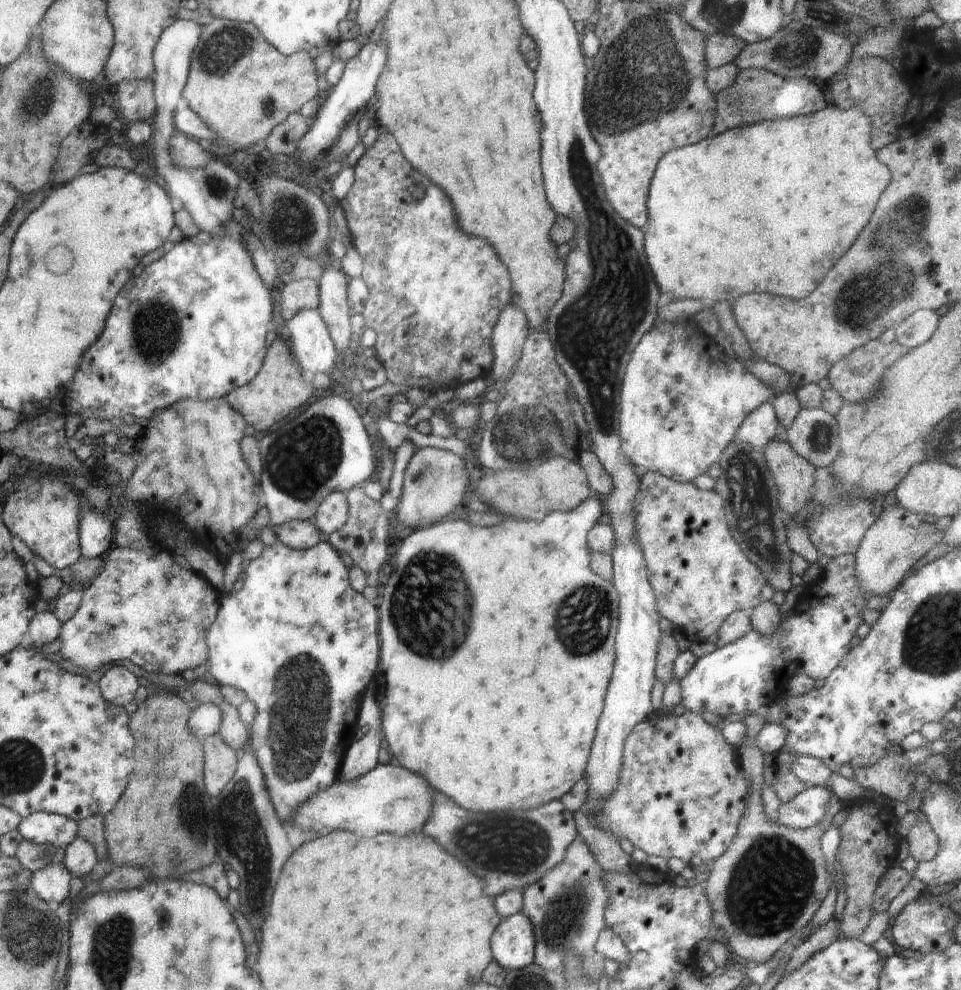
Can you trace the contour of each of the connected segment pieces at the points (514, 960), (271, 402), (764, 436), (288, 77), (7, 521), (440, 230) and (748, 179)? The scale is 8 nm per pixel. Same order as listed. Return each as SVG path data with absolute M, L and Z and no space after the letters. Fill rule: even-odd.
M524 911L501 920L490 938L493 960L507 971L534 963L535 944L534 926Z
M284 335L278 336L267 348L260 372L252 382L248 382L242 388L232 390L226 400L236 412L240 412L246 420L246 424L254 426L259 436L272 430L272 426L280 420L284 420L290 412L302 408L315 390L310 377L304 375L300 366L297 364L290 349L284 342Z
M762 403L756 410L753 410L738 428L734 440L750 444L752 448L763 452L770 440L776 438L776 428L778 427L778 417L776 416L772 403Z
M212 18L208 24L202 25L200 40L191 54L189 75L183 90L183 103L198 114L206 122L206 126L228 144L228 148L240 150L246 146L263 145L272 129L284 122L287 116L298 113L308 100L322 97L314 63L306 51L296 52L294 56L284 58L272 44L264 40L264 36L252 24Z
M62 473L54 475L54 480L50 478L40 478L40 476L25 476L19 479L24 480L24 484L17 484L16 487L9 492L5 501L2 516L4 524L11 529L14 536L18 536L30 550L38 556L41 556L53 566L56 571L62 568L68 568L70 564L80 560L80 546L78 546L78 526L80 526L80 498L83 494L80 490L76 490L70 484L66 484L61 477Z
M381 130L377 140L372 146L366 149L366 152L360 157L354 166L355 181L344 198L338 203L342 206L342 210L347 222L347 228L351 235L351 244L354 244L356 252L360 253L363 260L362 278L368 286L368 300L361 312L365 320L365 328L372 328L376 332L376 343L373 345L376 350L376 358L382 362L385 368L387 380L394 384L403 384L410 382L410 376L414 378L424 378L422 374L418 376L418 370L426 370L426 378L430 380L430 384L464 384L464 382L472 382L475 378L486 378L492 370L492 362L494 356L492 352L492 331L496 321L498 320L502 310L511 302L510 298L510 280L508 280L508 270L502 268L500 260L496 258L496 254L492 252L492 248L484 242L484 240L476 240L472 236L466 236L458 230L458 226L454 224L454 208L450 204L448 198L444 198L444 192L440 192L440 188L436 188L434 184L430 184L428 178L424 178L418 170L412 168L412 164L404 158L404 154L399 144L396 144L396 138L390 133ZM366 244L366 254L362 254L362 246ZM370 246L378 246L378 252L374 252L374 256L370 256Z
M827 104L822 110L812 114L781 117L780 120L762 120L753 125L726 130L722 134L664 154L658 161L649 186L648 232L644 230L643 240L648 264L661 292L672 292L678 300L699 300L704 305L710 304L710 300L734 300L746 292L768 292L796 300L806 298L860 236L860 232L870 222L880 195L890 184L890 170L876 158L875 150L870 144L870 130L870 118L860 108L844 109Z

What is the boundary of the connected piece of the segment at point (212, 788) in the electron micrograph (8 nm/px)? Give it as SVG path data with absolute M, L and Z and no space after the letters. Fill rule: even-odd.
M219 732L206 738L202 746L204 746L206 792L210 796L216 796L236 772L236 751L222 740Z

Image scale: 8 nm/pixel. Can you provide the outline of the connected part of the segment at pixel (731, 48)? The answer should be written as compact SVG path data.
M726 34L706 35L706 68L713 69L734 62L745 43Z

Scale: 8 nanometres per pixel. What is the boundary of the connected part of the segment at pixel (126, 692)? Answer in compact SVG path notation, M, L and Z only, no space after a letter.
M113 666L97 682L108 704L124 707L134 700L134 692L138 688L138 680L124 666Z

